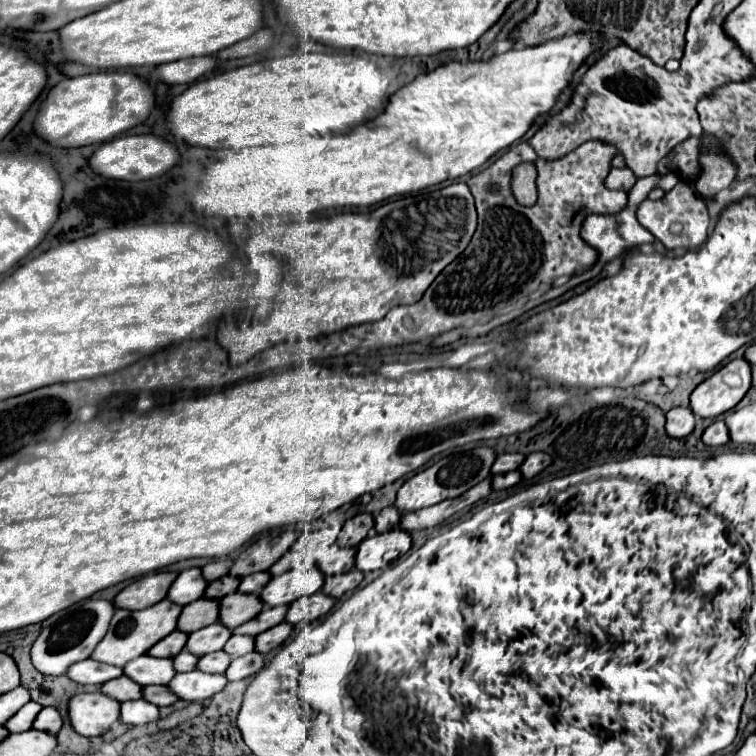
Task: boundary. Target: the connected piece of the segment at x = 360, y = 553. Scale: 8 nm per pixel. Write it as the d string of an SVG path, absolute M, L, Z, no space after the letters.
M391 529L387 533L377 533L359 543L355 553L355 567L359 571L382 569L411 549L409 533L401 529Z

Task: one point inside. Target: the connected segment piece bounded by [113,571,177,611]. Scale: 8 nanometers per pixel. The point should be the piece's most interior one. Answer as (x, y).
(150, 589)

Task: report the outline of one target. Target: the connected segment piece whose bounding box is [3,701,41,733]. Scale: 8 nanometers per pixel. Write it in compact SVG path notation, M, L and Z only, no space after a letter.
M29 701L27 705L23 705L3 727L9 729L9 733L23 733L23 731L29 731L37 713L41 711L41 705L35 703L35 701Z

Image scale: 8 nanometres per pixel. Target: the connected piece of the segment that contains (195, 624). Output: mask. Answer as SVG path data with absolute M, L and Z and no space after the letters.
M201 597L199 601L193 601L191 605L183 607L179 621L177 621L177 629L189 635L217 621L219 621L219 603L215 599Z

